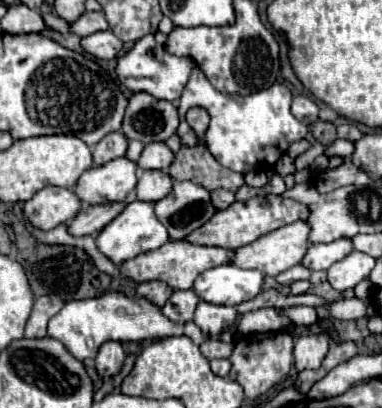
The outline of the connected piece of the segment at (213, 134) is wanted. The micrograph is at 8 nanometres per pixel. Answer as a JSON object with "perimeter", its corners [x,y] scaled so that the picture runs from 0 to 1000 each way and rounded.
{"perimeter":[[[505,152],[505,172],[495,186],[495,201],[469,240],[469,314],[463,333],[474,338],[479,358],[510,358],[516,333],[484,299],[484,275],[505,260],[526,260],[547,275],[552,304],[542,314],[537,353],[547,373],[568,387],[568,397],[599,417],[647,426],[652,417],[704,417],[720,407],[720,397],[751,373],[751,363],[798,338],[804,309],[788,304],[762,279],[762,225],[741,206],[715,206],[699,221],[678,221],[652,235],[599,235],[568,225],[552,201],[537,191],[531,172]]]}

